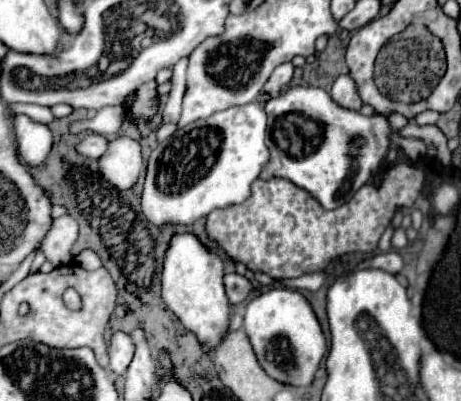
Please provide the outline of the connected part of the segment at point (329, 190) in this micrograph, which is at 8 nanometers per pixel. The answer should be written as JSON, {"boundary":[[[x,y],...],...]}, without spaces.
{"boundary":[[[294,85],[282,89],[278,97],[262,105],[268,117],[266,145],[270,149],[270,161],[264,165],[260,177],[286,177],[310,191],[324,209],[336,209],[348,203],[380,167],[388,151],[390,125],[384,115],[366,117],[358,111],[344,109],[320,87]]]}

